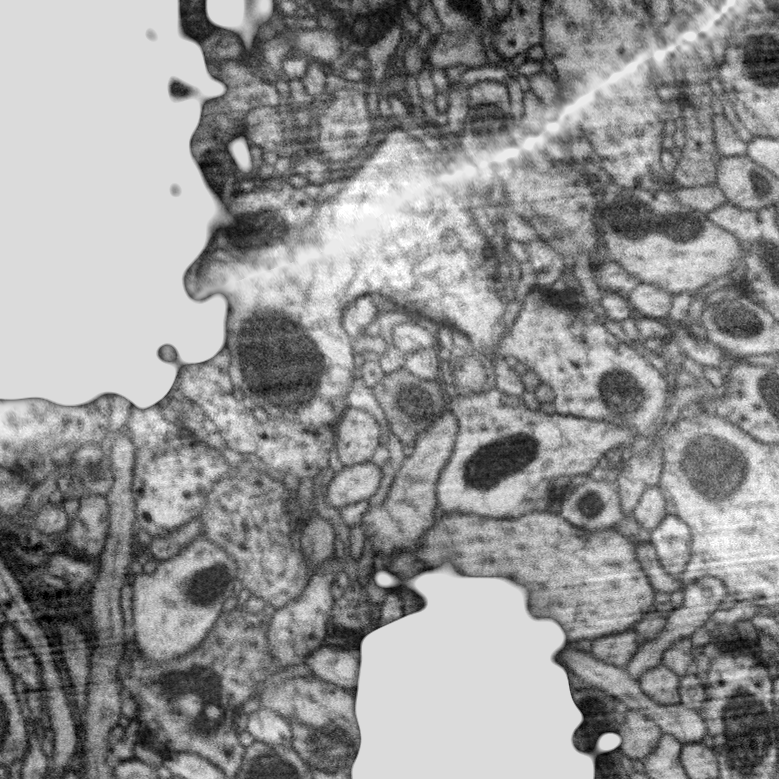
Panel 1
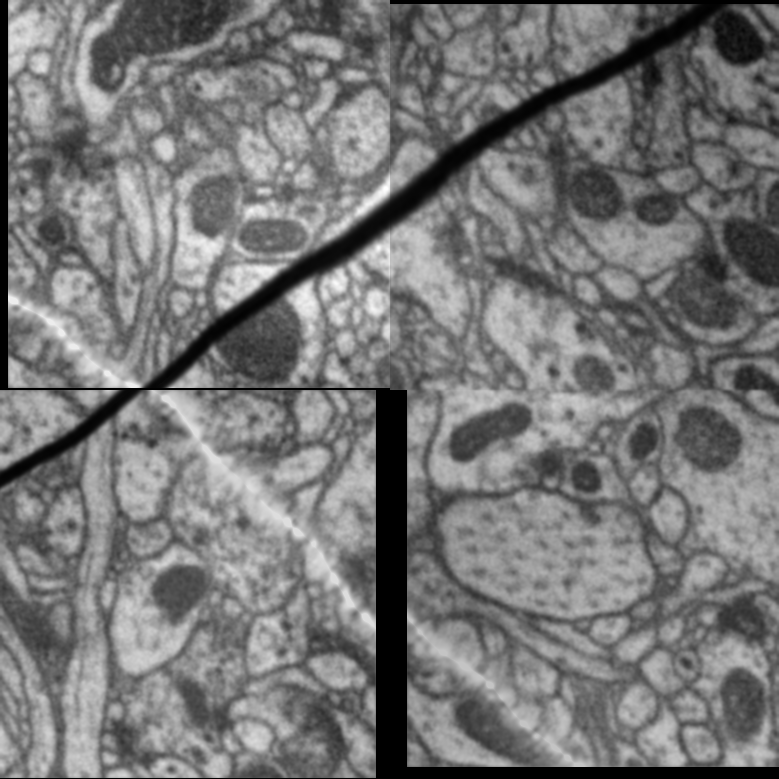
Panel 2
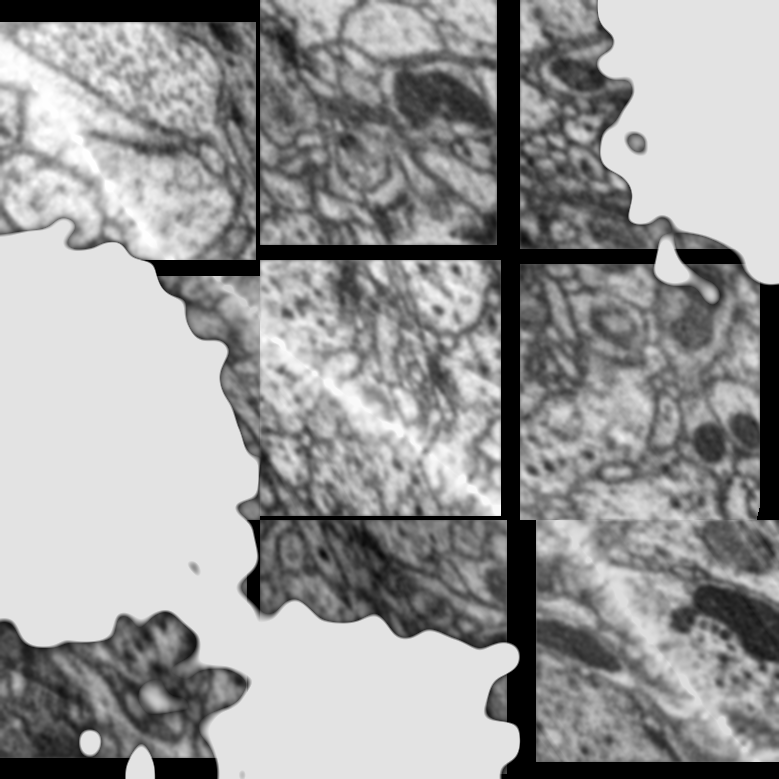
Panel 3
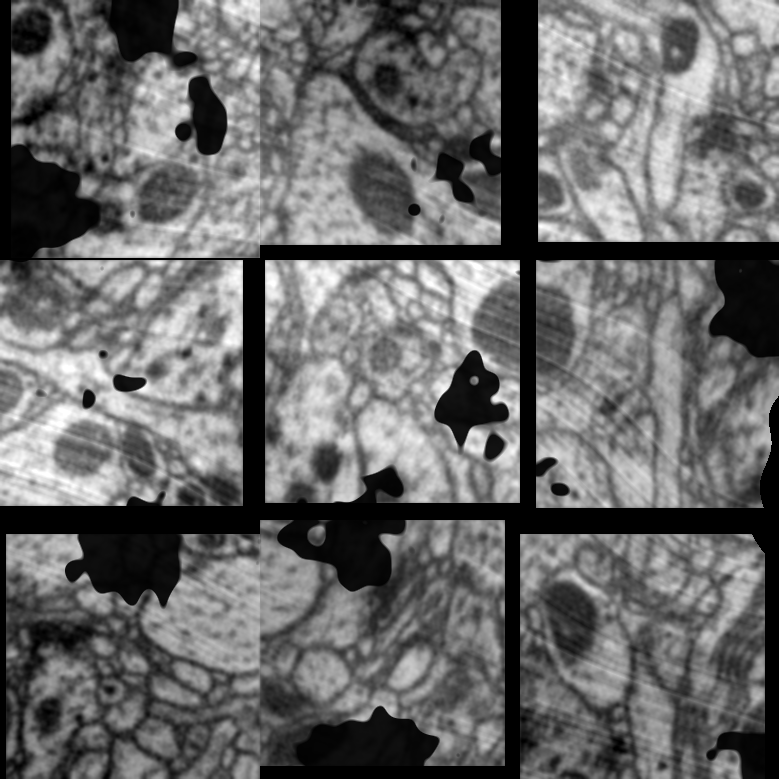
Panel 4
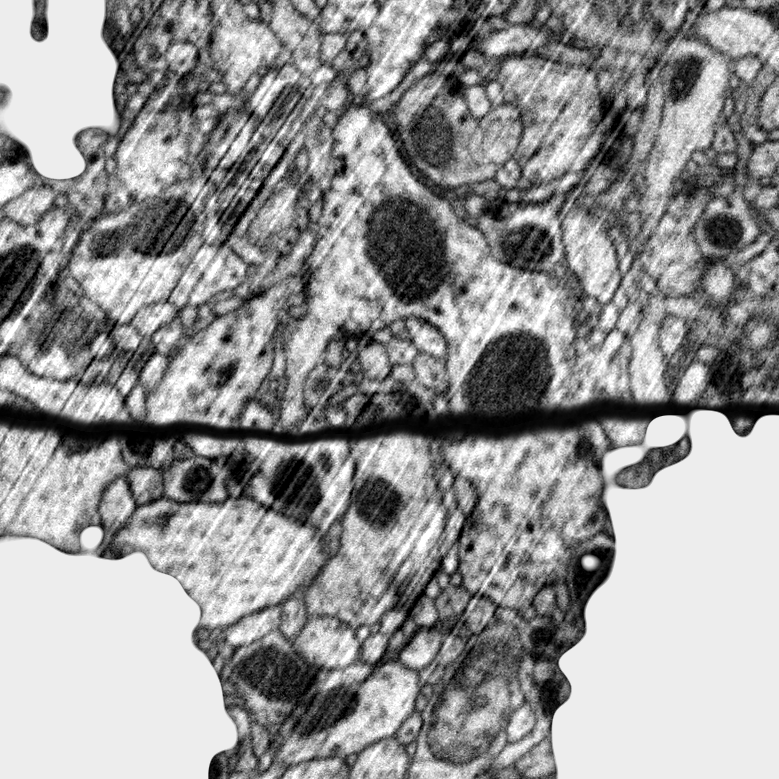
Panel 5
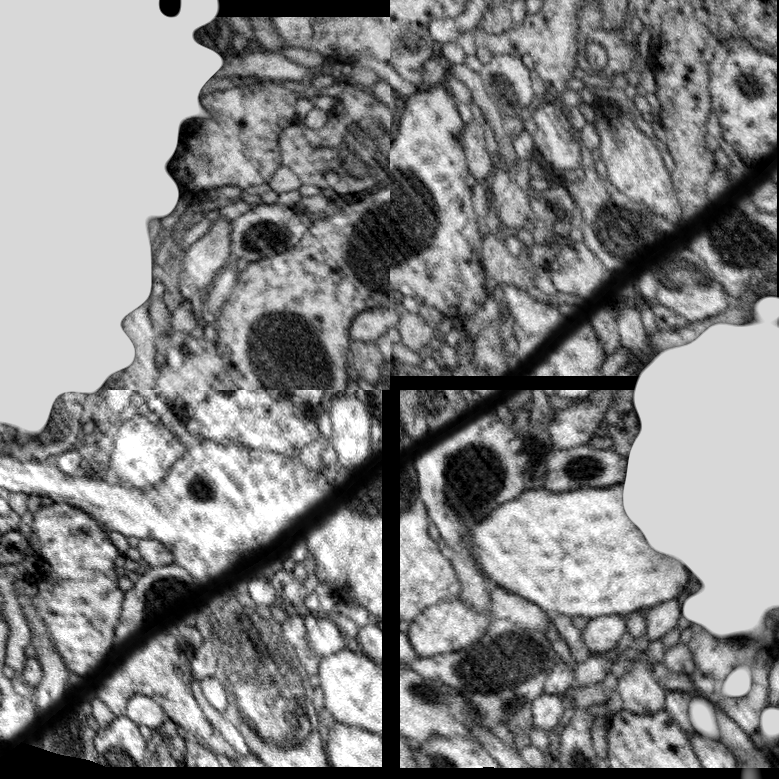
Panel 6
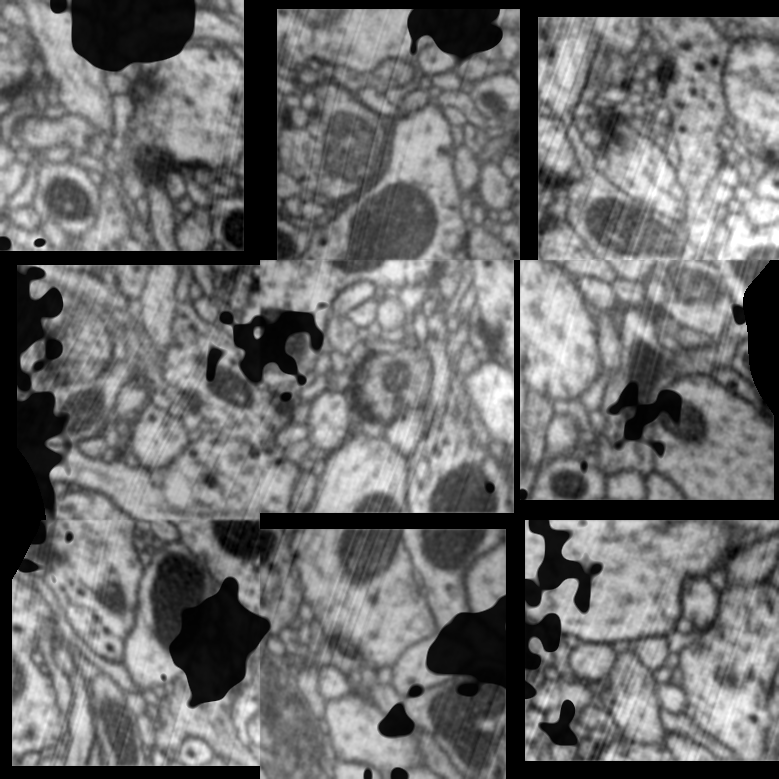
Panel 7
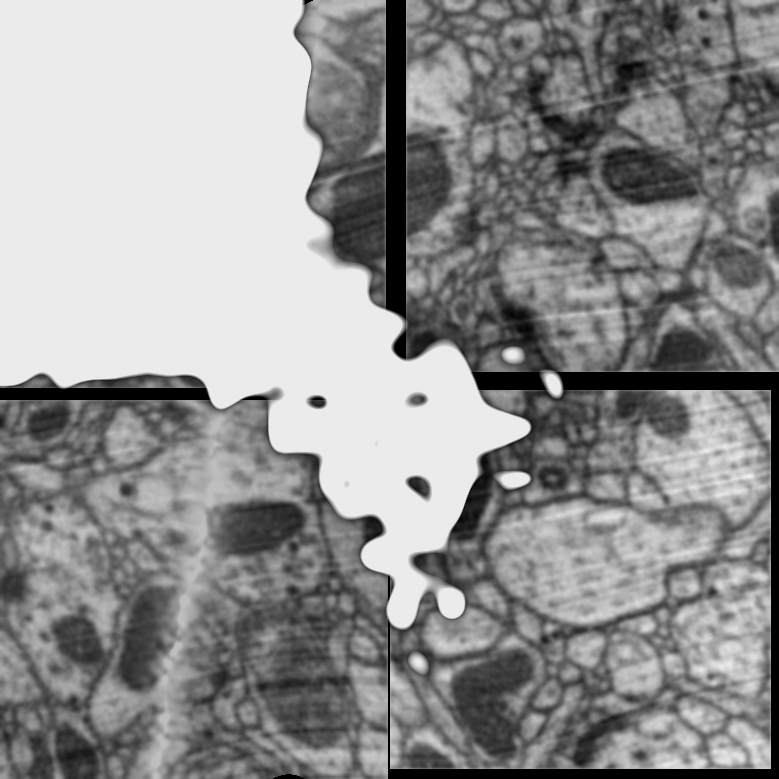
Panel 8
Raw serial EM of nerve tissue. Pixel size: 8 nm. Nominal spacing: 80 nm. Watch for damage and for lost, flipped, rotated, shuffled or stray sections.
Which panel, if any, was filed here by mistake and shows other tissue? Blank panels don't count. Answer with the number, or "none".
3

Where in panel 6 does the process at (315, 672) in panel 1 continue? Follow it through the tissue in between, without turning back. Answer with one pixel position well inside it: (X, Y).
(324, 638)

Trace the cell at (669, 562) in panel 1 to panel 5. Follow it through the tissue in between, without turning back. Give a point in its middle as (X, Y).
(117, 505)

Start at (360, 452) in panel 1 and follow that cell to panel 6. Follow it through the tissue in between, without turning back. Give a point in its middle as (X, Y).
(352, 435)

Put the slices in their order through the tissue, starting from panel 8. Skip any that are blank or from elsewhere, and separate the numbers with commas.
8, 7, 6, 5, 4, 2, 1

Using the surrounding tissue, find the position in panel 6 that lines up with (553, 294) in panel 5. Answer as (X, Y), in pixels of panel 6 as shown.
(241, 283)

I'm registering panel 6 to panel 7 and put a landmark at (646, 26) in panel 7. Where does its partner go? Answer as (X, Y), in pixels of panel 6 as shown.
(635, 15)

